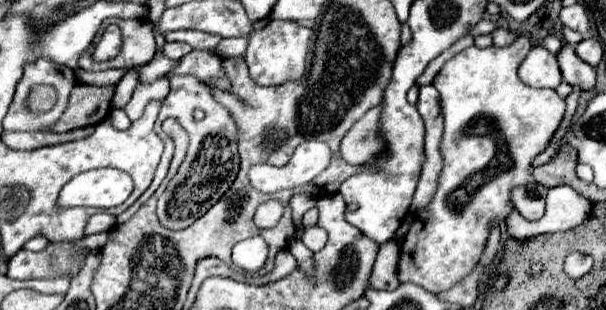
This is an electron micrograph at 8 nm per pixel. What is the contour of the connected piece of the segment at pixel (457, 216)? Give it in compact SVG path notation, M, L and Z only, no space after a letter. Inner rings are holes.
M518 36L510 46L504 48L470 46L448 60L436 74L432 84L442 96L444 168L430 206L422 214L416 214L416 222L412 222L404 238L398 266L400 282L418 282L418 278L444 278L456 284L458 278L466 276L478 262L490 226L512 212L514 206L510 202L510 188L530 180L530 162L546 148L566 108L564 100L554 90L536 90L520 82L518 66L530 48L532 44L526 36Z

